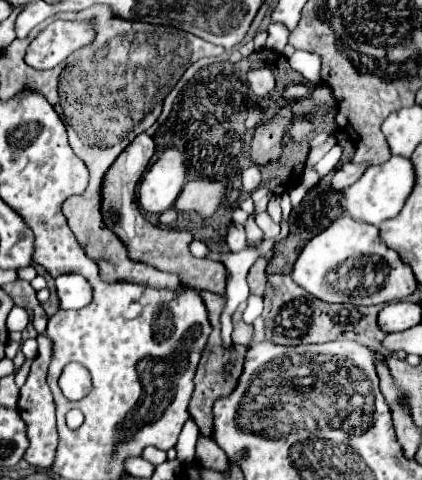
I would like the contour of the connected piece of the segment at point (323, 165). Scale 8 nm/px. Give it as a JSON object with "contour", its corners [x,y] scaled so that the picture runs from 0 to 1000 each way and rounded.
{"contour":[[[796,300],[749,340],[749,356],[758,360],[758,369],[768,369],[768,365],[777,365],[782,356],[796,352],[796,344],[806,335],[806,323],[810,323],[810,306]]]}

